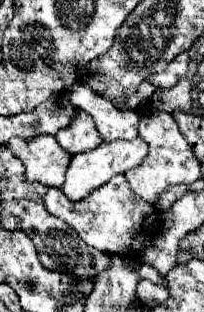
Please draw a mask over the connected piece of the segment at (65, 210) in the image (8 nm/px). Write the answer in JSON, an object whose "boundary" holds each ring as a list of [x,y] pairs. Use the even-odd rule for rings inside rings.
{"boundary":[[[124,175],[112,177],[108,183],[104,183],[104,187],[98,187],[80,201],[72,201],[62,193],[62,189],[50,187],[44,195],[44,207],[50,215],[66,221],[72,229],[76,229],[76,233],[84,239],[86,245],[120,257],[136,255],[144,247],[144,241],[156,219],[154,205],[144,203],[144,199],[136,197],[130,191]]]}

